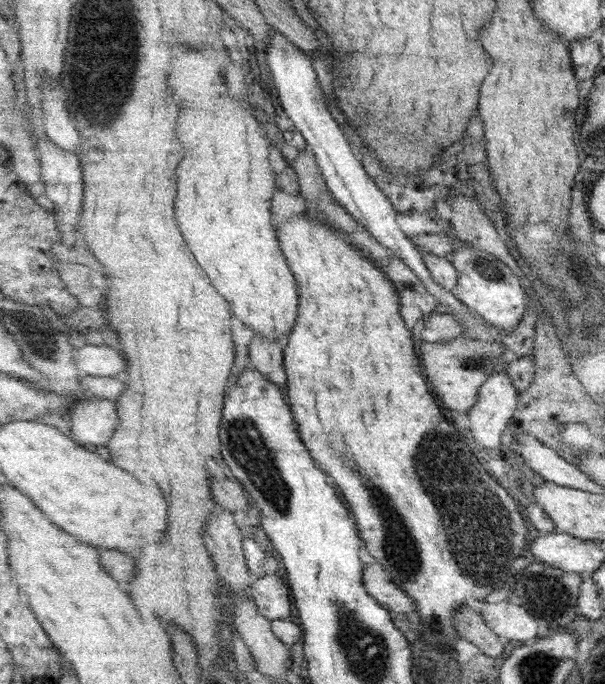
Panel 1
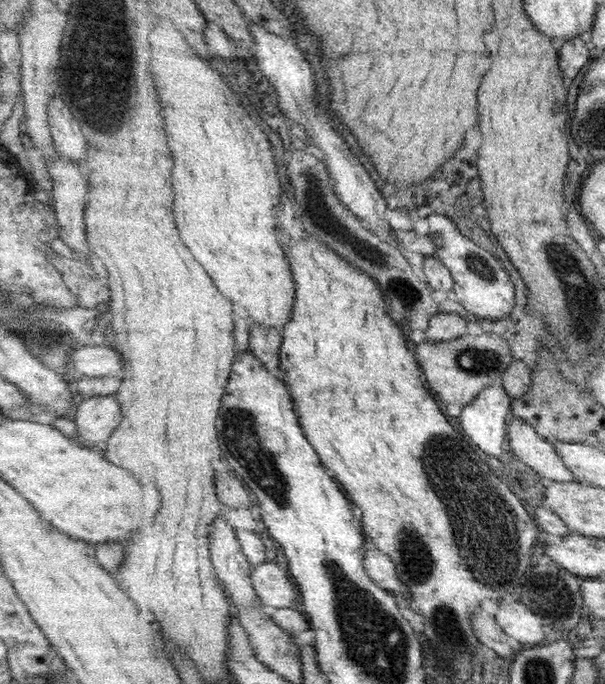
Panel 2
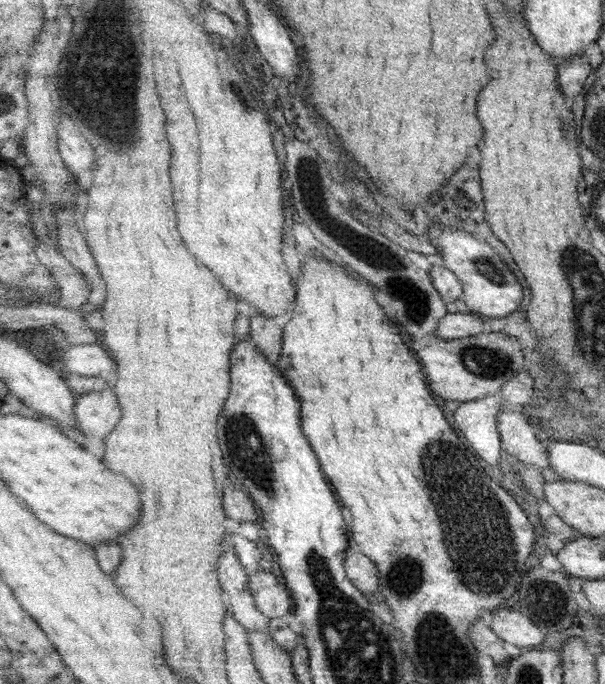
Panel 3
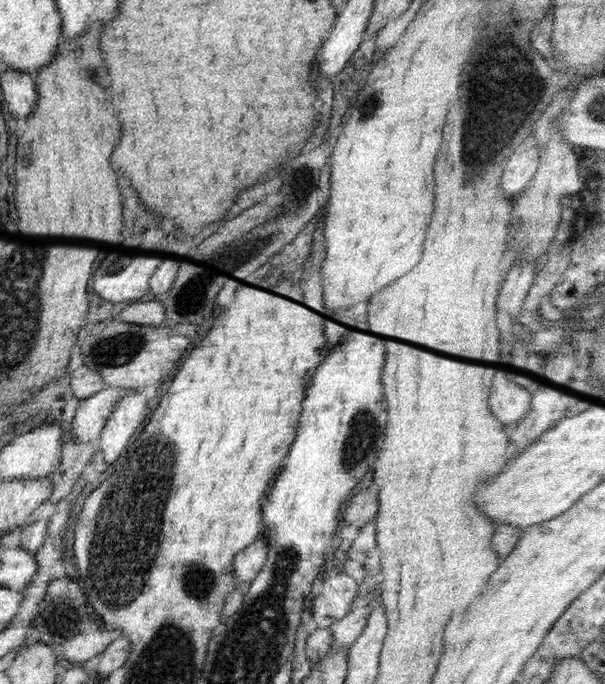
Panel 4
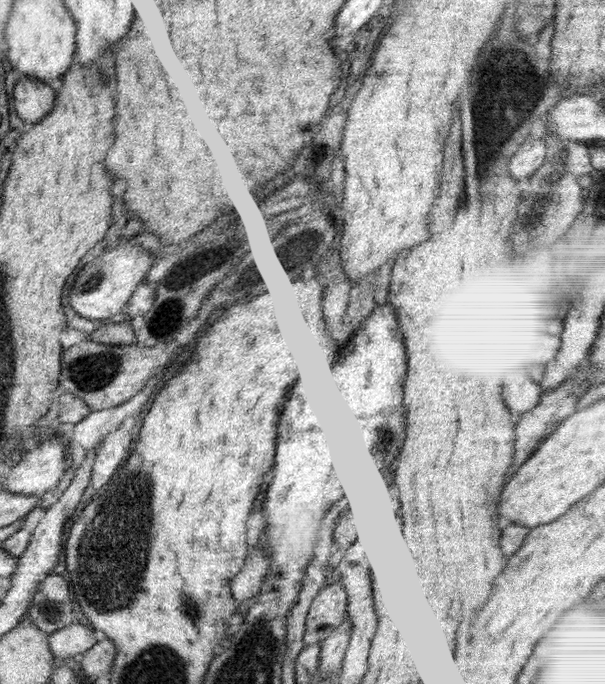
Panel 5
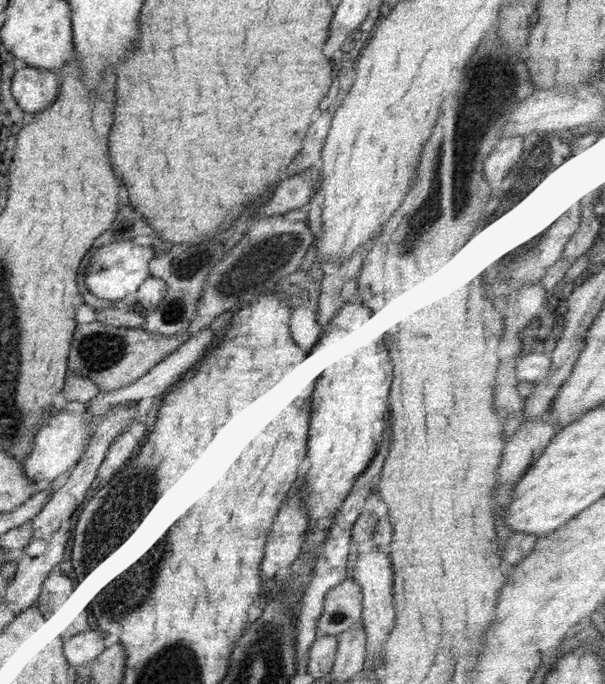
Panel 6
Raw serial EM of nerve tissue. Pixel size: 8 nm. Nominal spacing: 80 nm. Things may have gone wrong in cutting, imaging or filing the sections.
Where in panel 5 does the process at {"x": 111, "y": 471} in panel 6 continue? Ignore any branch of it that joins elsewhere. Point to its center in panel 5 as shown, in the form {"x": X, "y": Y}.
{"x": 114, "y": 448}

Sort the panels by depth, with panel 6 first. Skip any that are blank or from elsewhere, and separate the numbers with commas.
6, 5, 4, 3, 2, 1

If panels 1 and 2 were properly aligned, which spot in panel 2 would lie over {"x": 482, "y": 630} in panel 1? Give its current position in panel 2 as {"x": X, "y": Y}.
{"x": 490, "y": 627}

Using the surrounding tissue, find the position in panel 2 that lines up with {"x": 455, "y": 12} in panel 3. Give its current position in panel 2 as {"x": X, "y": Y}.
{"x": 459, "y": 6}

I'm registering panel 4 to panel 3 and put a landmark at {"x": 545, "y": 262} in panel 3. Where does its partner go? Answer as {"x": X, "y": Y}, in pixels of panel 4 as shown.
{"x": 68, "y": 254}

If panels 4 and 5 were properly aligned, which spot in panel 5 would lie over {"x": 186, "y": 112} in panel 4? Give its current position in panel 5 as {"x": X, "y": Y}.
{"x": 180, "y": 110}

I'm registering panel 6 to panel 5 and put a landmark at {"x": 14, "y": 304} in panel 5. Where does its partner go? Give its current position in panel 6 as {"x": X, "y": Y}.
{"x": 26, "y": 284}

